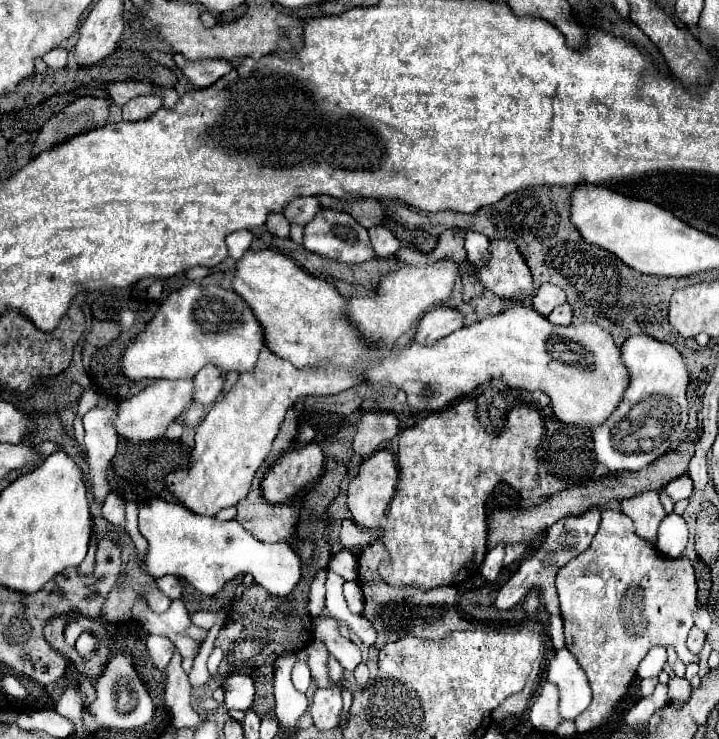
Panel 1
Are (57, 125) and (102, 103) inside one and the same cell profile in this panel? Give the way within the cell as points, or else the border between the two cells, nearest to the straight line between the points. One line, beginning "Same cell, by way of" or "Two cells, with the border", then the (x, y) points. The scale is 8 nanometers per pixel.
Same cell, by way of (77, 109)

